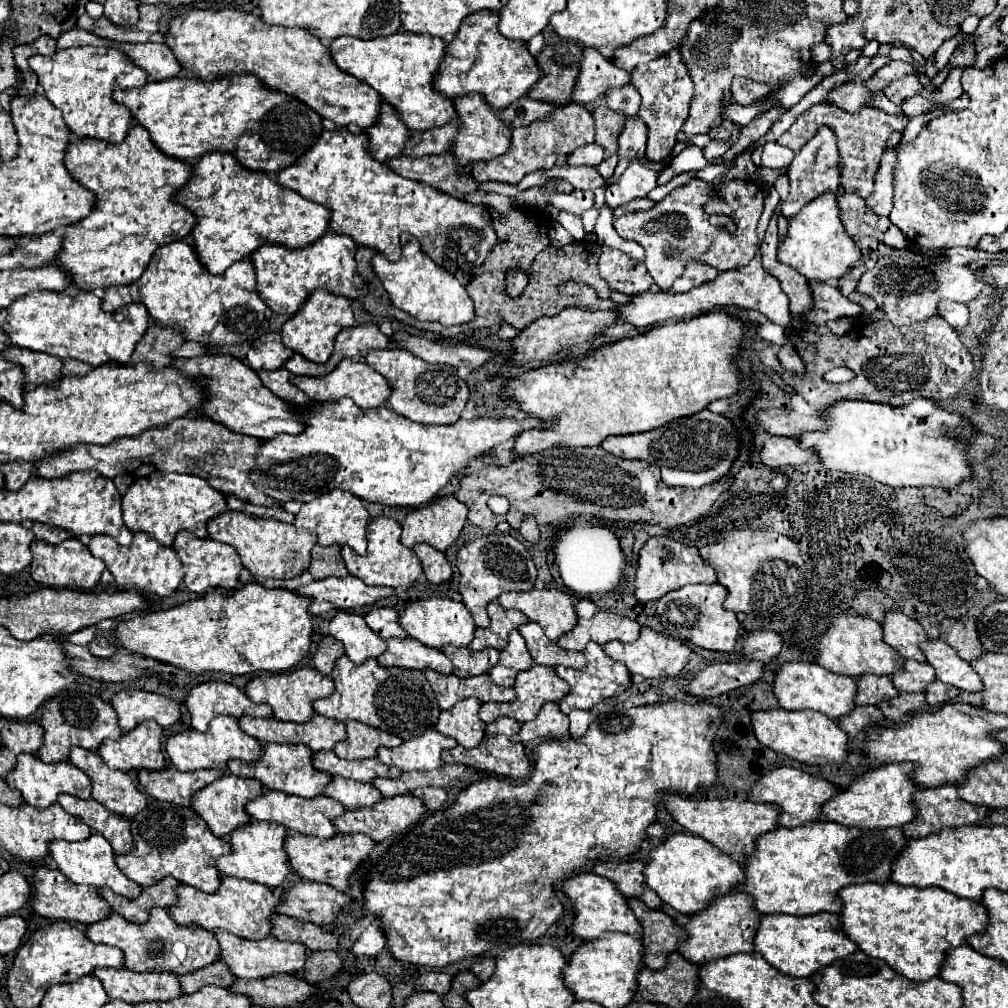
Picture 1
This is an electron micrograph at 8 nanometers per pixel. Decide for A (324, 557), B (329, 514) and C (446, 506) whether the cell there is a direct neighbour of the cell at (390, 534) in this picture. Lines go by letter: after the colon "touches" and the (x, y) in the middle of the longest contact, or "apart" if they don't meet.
A: touches (344, 560)
B: touches (366, 543)
C: touches (400, 538)

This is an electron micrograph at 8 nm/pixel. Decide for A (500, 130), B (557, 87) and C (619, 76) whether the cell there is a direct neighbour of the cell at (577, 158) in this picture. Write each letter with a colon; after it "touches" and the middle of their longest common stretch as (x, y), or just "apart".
A: apart
B: apart
C: apart

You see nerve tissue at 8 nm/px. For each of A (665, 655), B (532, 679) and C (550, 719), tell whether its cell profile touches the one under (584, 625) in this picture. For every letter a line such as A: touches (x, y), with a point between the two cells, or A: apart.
A: touches (623, 641)
B: apart
C: apart

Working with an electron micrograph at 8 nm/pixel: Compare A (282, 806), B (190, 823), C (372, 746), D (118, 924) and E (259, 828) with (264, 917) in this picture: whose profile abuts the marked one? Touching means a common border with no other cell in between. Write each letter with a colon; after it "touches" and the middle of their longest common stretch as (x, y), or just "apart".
A: apart
B: touches (204, 890)
C: apart
D: touches (187, 925)
E: touches (246, 880)

